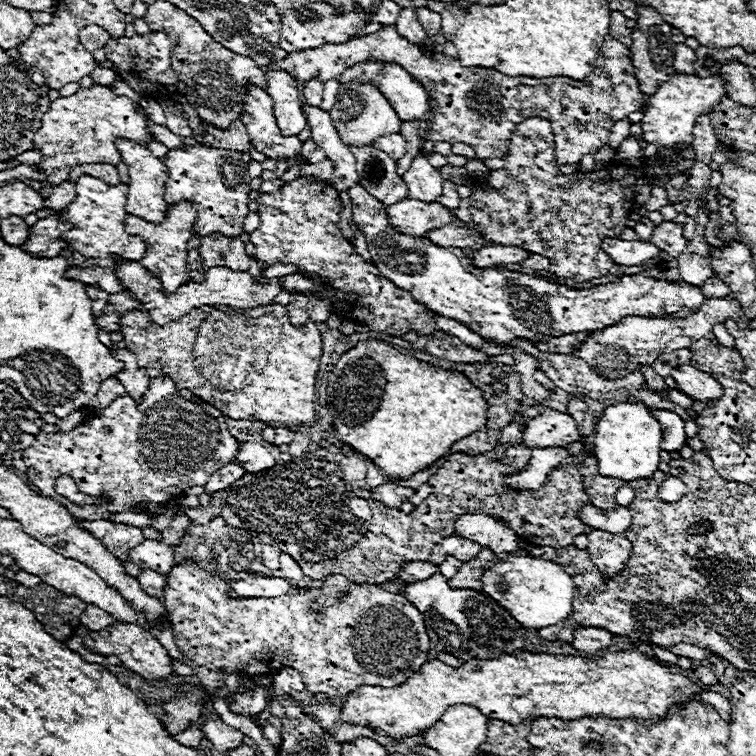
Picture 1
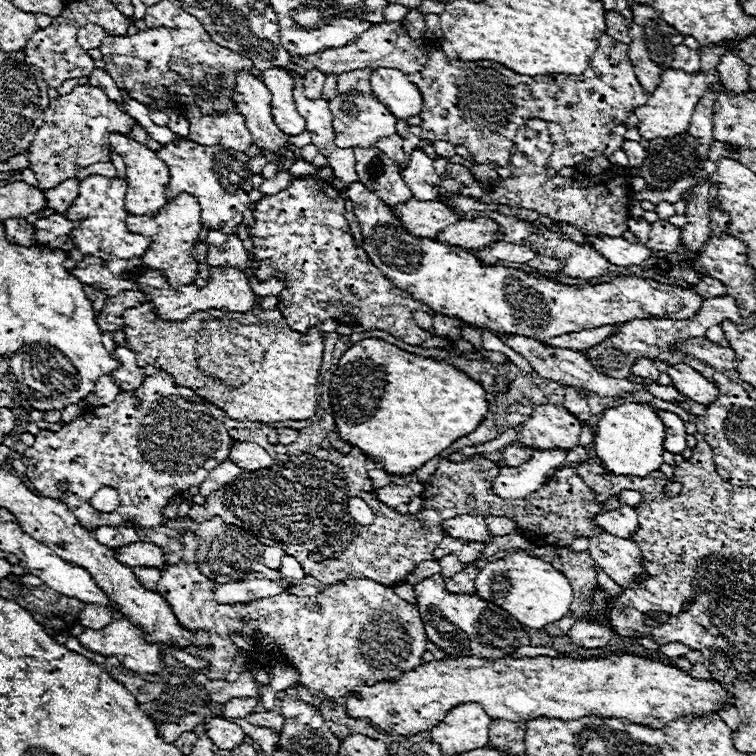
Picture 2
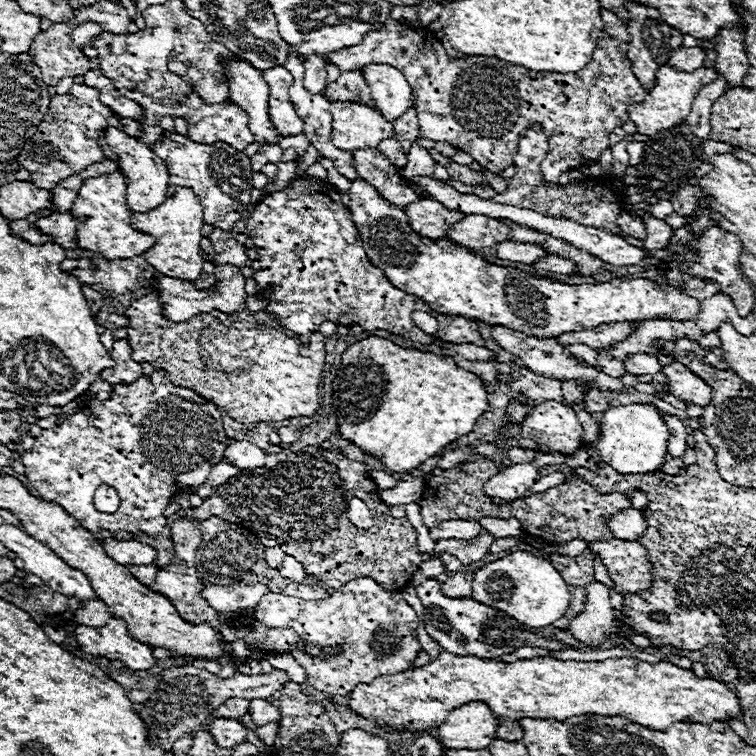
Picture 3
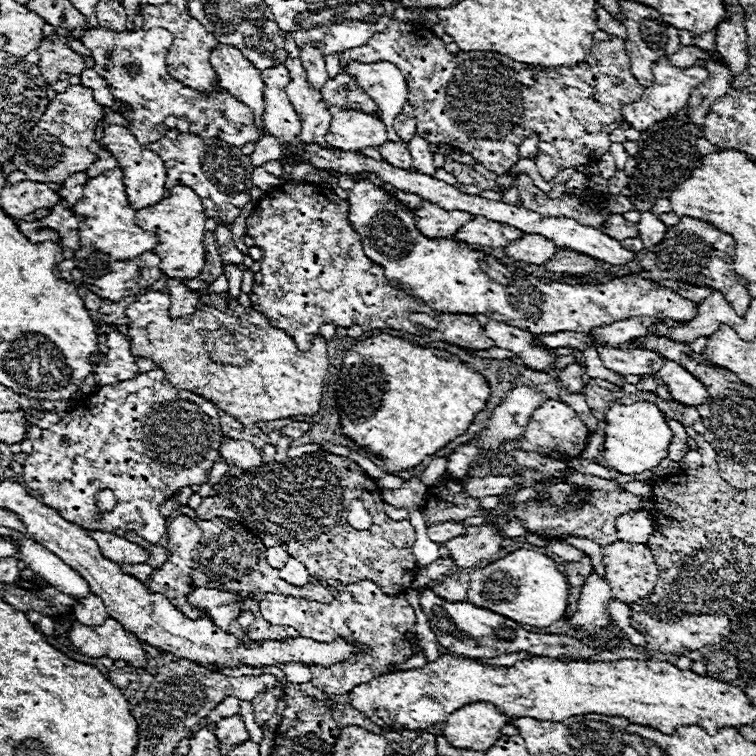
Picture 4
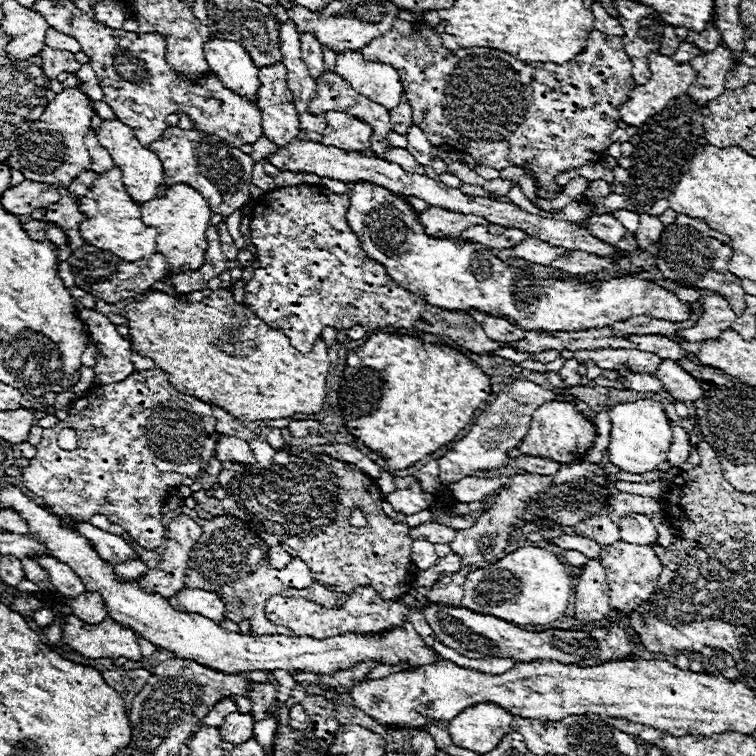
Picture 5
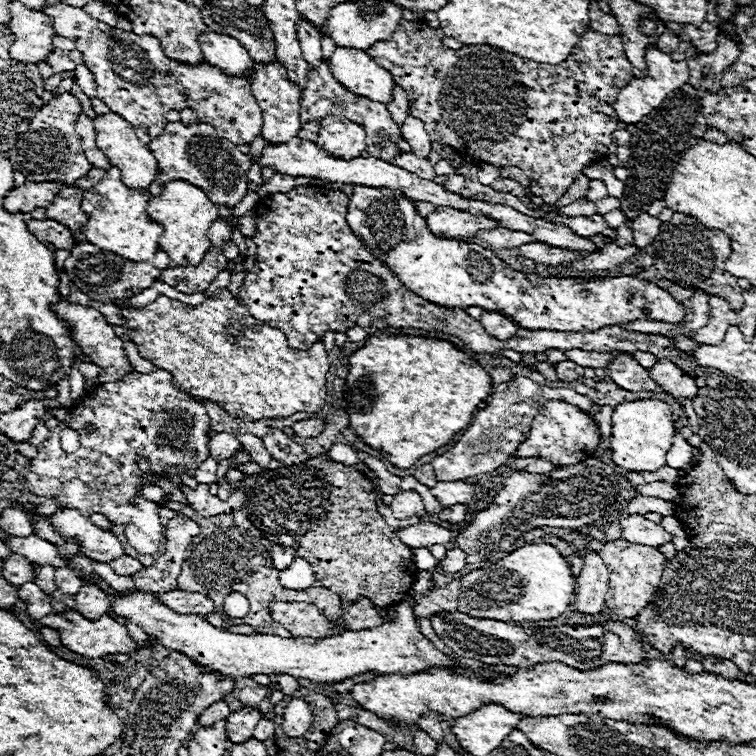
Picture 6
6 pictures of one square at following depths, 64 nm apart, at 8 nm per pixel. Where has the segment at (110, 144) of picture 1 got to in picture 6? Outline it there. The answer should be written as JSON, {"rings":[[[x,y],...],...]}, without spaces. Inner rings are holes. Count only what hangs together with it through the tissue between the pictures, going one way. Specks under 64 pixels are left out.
{"rings":[[[64,92],[64,94],[56,96],[54,100],[50,100],[48,104],[44,104],[30,120],[30,128],[24,134],[20,134],[16,144],[6,152],[14,170],[24,174],[30,182],[48,182],[50,180],[50,182],[62,182],[62,184],[68,182],[68,186],[74,184],[84,174],[88,174],[92,164],[86,160],[86,156],[80,148],[80,140],[74,132],[74,118],[80,110],[82,110],[82,106],[80,106],[78,98],[68,92]]]}

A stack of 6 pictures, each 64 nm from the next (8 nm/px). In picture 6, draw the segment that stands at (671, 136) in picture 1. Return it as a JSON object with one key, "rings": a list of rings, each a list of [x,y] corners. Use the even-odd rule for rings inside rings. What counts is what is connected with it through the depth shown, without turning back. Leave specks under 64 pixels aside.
{"rings":[[[648,46],[646,52],[644,52],[644,60],[646,60],[646,66],[648,66],[648,74],[644,78],[632,78],[616,96],[616,104],[614,104],[614,110],[618,114],[618,118],[626,124],[636,124],[640,122],[642,116],[650,114],[654,108],[658,108],[662,104],[662,100],[674,92],[676,88],[680,88],[684,82],[688,82],[690,78],[690,70],[686,66],[686,62],[674,62],[670,58],[670,54],[658,50],[656,46]]]}

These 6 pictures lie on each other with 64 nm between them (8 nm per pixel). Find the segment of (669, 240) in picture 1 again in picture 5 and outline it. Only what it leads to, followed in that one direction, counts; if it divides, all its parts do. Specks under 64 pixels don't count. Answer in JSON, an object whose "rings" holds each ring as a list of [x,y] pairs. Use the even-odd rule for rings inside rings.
{"rings":[[[640,214],[640,226],[634,232],[638,246],[646,248],[650,244],[656,242],[656,238],[660,238],[662,234],[662,222],[656,216],[648,216],[648,214]]]}

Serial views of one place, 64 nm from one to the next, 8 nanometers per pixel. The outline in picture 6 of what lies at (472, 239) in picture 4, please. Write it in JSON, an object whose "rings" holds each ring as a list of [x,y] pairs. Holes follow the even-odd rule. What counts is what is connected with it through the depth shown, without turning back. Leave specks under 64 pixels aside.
{"rings":[[[508,228],[482,230],[480,234],[476,234],[476,238],[488,242],[496,250],[500,250],[500,248],[520,248],[522,244],[536,242],[536,238],[532,238],[532,234],[524,234],[524,232],[516,232],[516,230],[508,230]]]}

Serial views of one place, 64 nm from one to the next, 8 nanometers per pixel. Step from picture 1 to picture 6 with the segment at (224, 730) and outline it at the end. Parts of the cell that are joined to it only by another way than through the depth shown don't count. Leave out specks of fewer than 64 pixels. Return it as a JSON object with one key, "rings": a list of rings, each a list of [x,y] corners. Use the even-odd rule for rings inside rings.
{"rings":[[[244,706],[240,712],[232,712],[226,718],[226,730],[230,742],[246,742],[252,738],[256,724],[262,720],[262,712],[252,706]]]}

